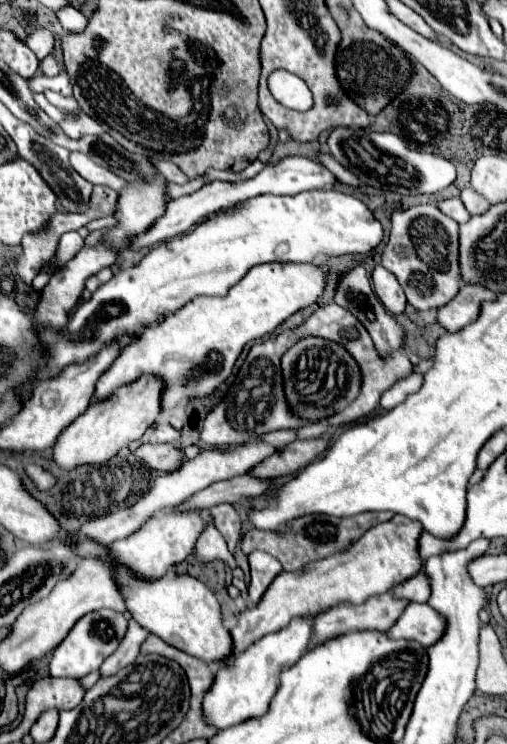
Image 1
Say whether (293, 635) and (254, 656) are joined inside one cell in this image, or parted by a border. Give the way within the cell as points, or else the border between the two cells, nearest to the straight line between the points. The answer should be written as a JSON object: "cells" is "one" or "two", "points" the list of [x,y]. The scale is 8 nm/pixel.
{"cells":"one","points":[[273,645]]}

